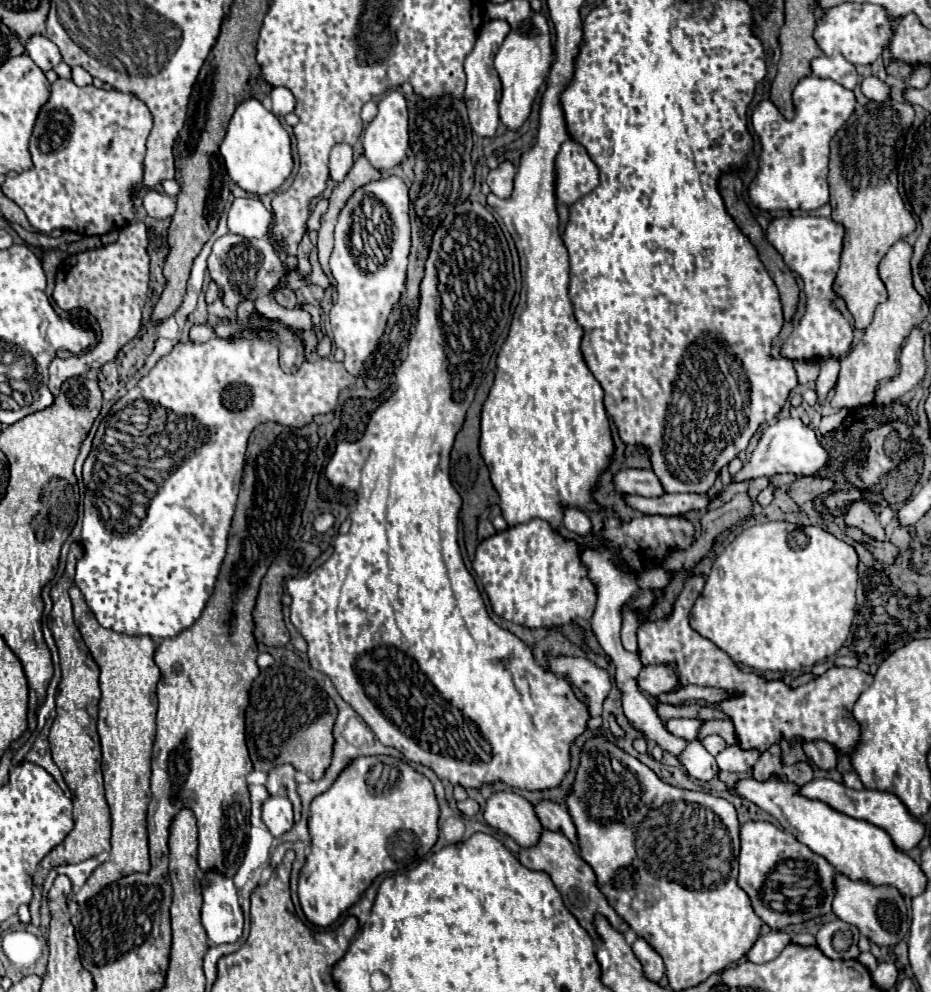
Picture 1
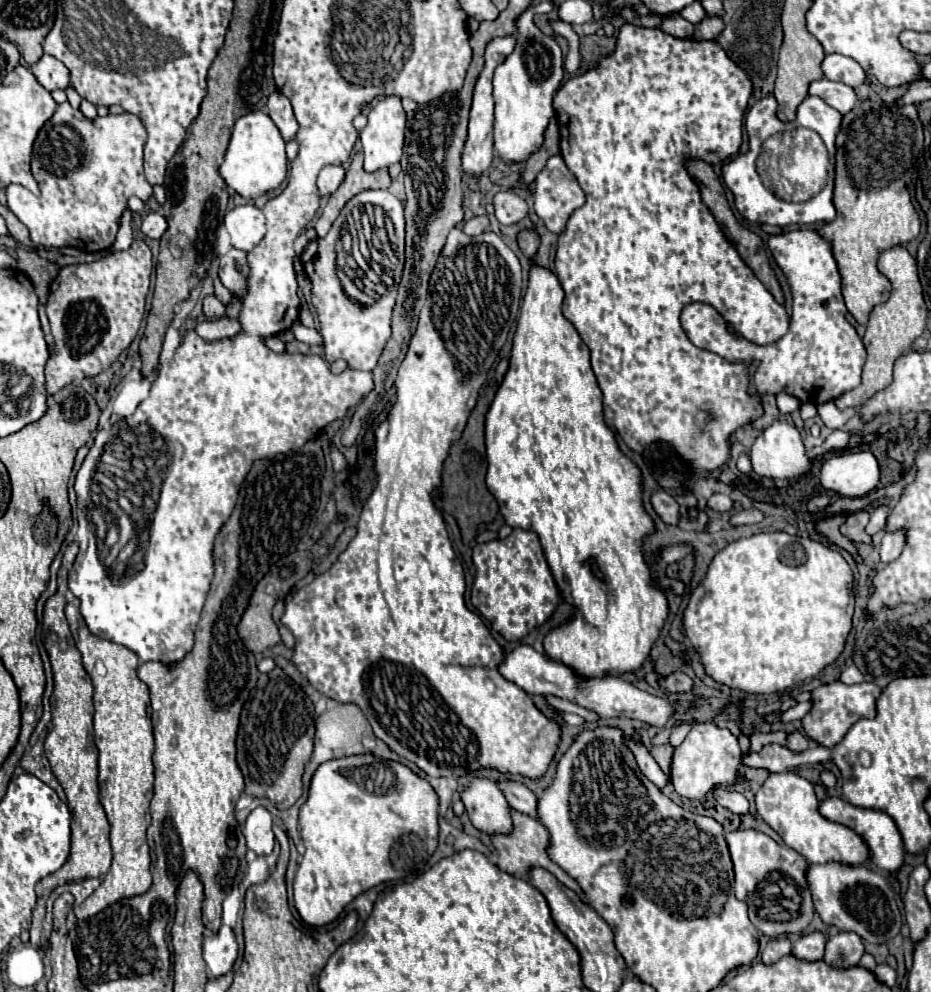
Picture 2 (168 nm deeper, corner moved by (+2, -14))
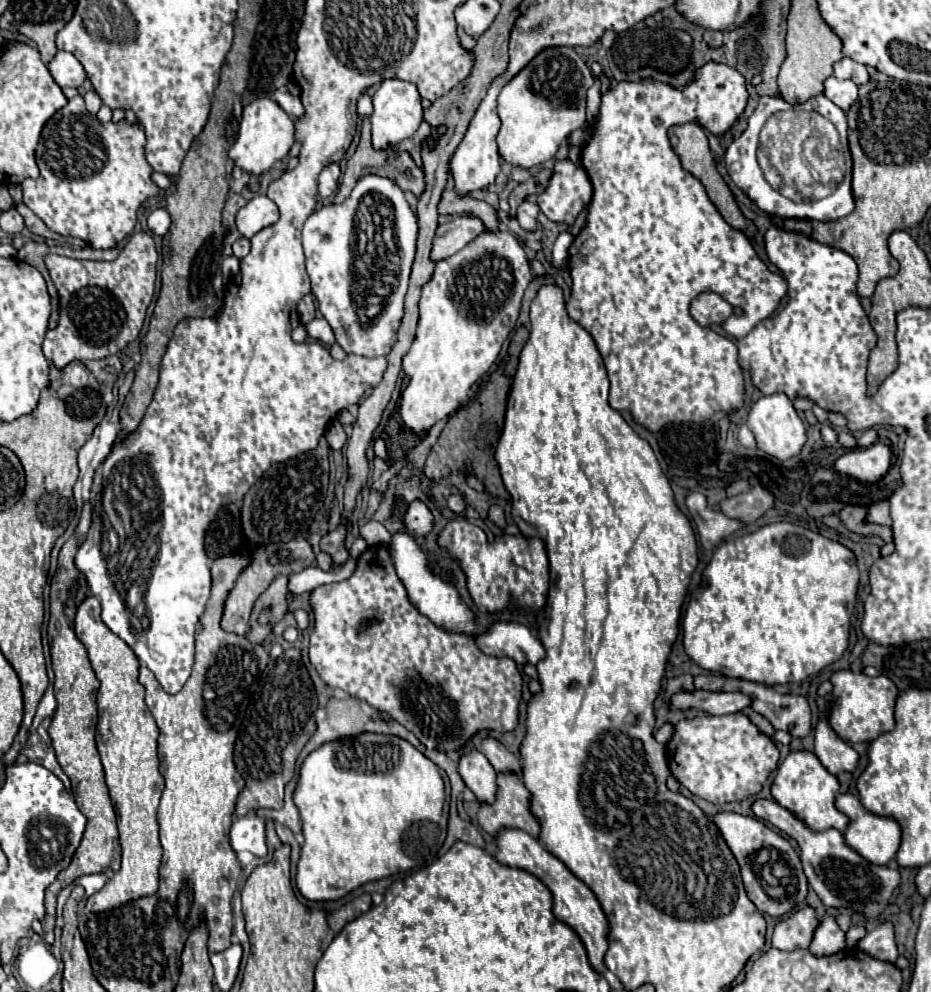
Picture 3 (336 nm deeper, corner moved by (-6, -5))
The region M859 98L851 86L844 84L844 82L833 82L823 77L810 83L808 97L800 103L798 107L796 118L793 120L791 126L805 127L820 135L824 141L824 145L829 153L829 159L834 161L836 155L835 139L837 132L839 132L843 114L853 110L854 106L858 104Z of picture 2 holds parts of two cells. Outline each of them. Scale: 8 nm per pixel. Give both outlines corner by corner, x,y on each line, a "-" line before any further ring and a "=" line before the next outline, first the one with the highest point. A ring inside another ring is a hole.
826,77
810,83
809,95
821,98
842,115
853,110
859,102
859,98
851,86
844,82
833,82
=
808,95
808,97
800,103
796,118
791,126
805,127
820,135
824,141
824,145
829,153
829,159
834,161
836,155
835,139
839,132
843,115
826,104
824,100
817,96

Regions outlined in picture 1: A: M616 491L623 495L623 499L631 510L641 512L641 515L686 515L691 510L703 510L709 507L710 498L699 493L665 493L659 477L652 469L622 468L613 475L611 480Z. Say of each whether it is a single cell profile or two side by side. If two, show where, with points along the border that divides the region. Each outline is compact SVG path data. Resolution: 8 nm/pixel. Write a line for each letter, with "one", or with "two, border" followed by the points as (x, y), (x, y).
A: two, border (665, 493), (657, 496), (631, 493), (622, 494)

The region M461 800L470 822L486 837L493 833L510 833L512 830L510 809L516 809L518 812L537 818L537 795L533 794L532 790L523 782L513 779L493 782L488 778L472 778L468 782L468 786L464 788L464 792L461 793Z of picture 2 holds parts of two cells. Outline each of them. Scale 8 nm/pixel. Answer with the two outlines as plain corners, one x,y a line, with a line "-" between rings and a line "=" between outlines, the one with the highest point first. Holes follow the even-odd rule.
472,778
461,793
461,800
470,822
484,836
508,834
512,830
511,807
497,782
488,778
=
513,779
498,780
497,785
511,809
537,818
537,795
528,786

